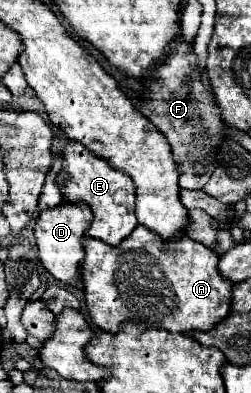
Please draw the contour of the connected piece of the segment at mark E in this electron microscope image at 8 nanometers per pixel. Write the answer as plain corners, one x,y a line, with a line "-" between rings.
76,141
66,145
62,153
64,153
64,165
56,183
60,185
62,193
66,193
66,197
70,197
72,201
84,201
92,209
94,219
92,219
90,229
86,231
86,237
118,247
138,225
136,215
134,215
134,205
136,205
134,181
126,173
112,169
100,157
92,157
92,153

